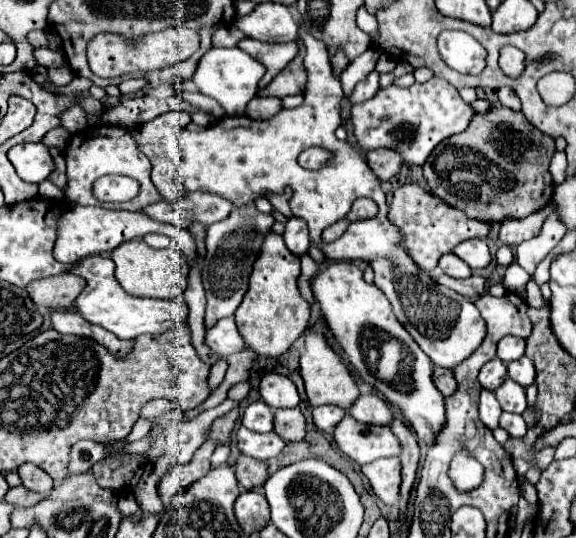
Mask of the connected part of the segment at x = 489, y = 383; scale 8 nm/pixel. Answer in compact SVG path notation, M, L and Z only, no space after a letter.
M498 358L486 362L486 366L482 366L482 370L480 370L478 380L486 390L496 390L506 380L506 364Z

